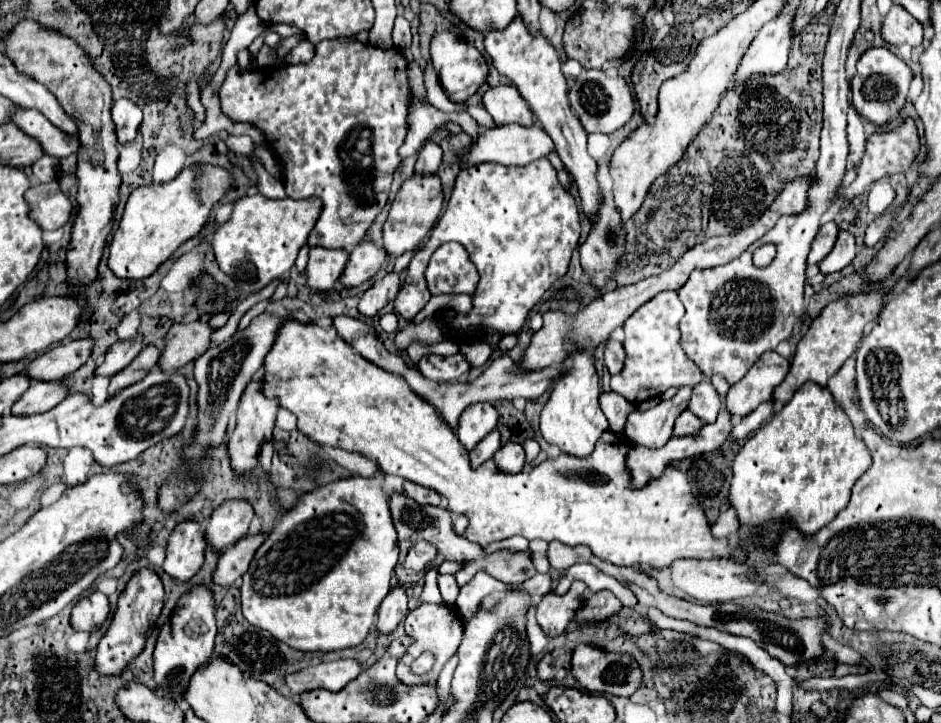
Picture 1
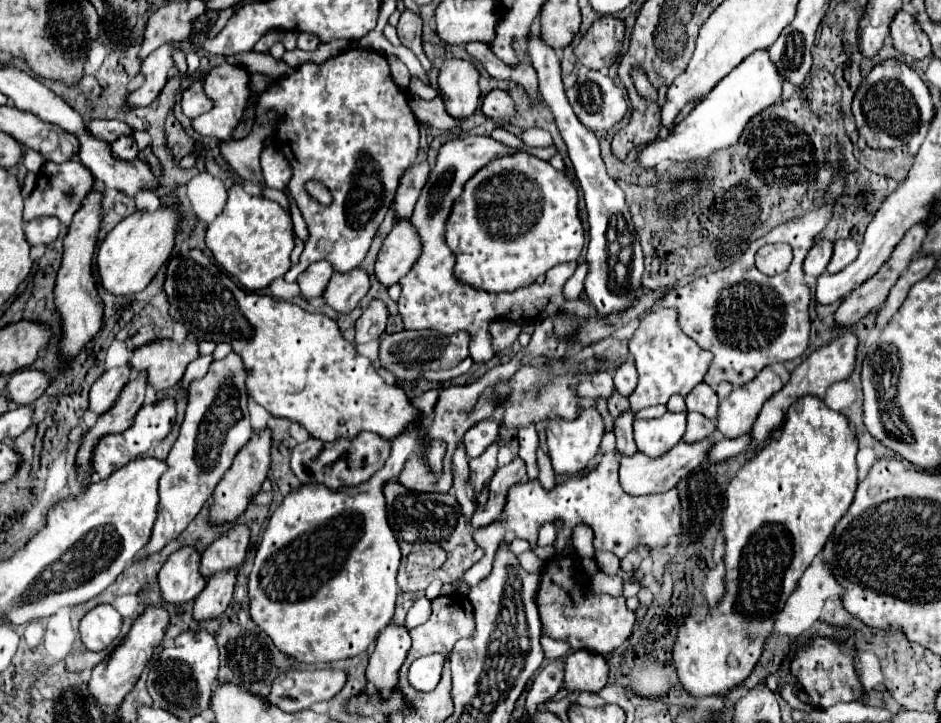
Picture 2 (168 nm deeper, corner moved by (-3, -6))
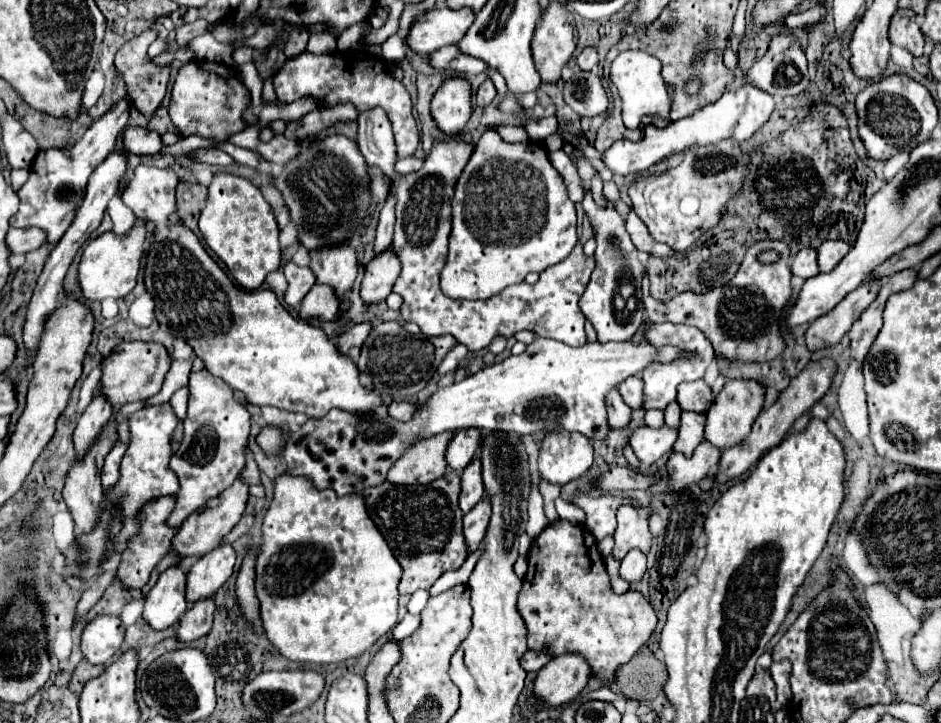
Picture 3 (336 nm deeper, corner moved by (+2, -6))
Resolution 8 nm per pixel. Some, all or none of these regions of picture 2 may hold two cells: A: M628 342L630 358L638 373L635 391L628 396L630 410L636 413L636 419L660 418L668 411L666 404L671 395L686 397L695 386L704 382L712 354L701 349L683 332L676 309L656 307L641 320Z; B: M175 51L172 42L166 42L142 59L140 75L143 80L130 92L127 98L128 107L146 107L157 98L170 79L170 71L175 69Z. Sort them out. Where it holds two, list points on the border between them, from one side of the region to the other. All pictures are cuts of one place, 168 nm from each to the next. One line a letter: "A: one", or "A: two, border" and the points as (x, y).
A: two, border (665, 405), (651, 405), (635, 412)
B: one

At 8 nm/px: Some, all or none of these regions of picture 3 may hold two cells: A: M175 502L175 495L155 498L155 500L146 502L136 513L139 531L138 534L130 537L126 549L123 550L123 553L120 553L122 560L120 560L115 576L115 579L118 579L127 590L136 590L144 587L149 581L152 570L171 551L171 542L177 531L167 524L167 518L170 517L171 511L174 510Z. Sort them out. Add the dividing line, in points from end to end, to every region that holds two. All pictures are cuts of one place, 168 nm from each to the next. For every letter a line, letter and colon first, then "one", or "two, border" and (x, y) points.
A: one

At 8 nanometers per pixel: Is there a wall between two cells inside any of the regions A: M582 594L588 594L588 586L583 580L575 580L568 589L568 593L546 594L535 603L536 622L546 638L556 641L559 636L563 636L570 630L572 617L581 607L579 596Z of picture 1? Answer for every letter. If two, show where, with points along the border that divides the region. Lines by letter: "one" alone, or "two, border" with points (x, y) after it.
A: one

